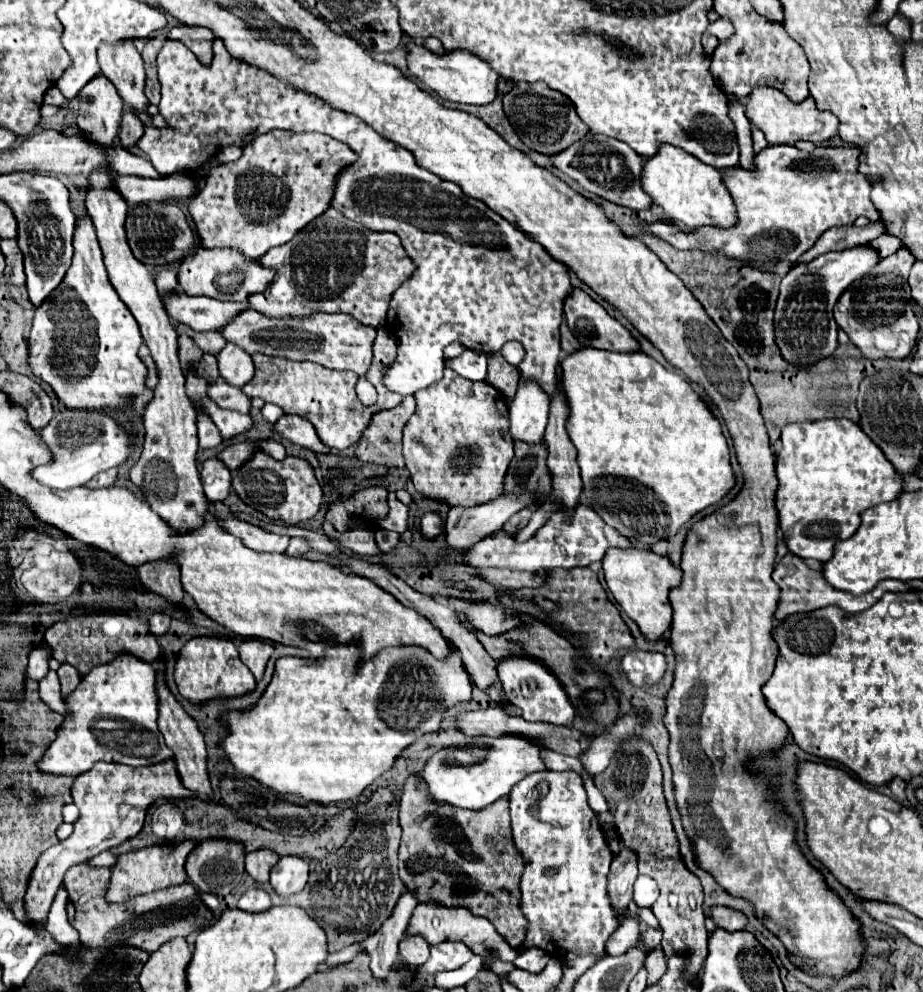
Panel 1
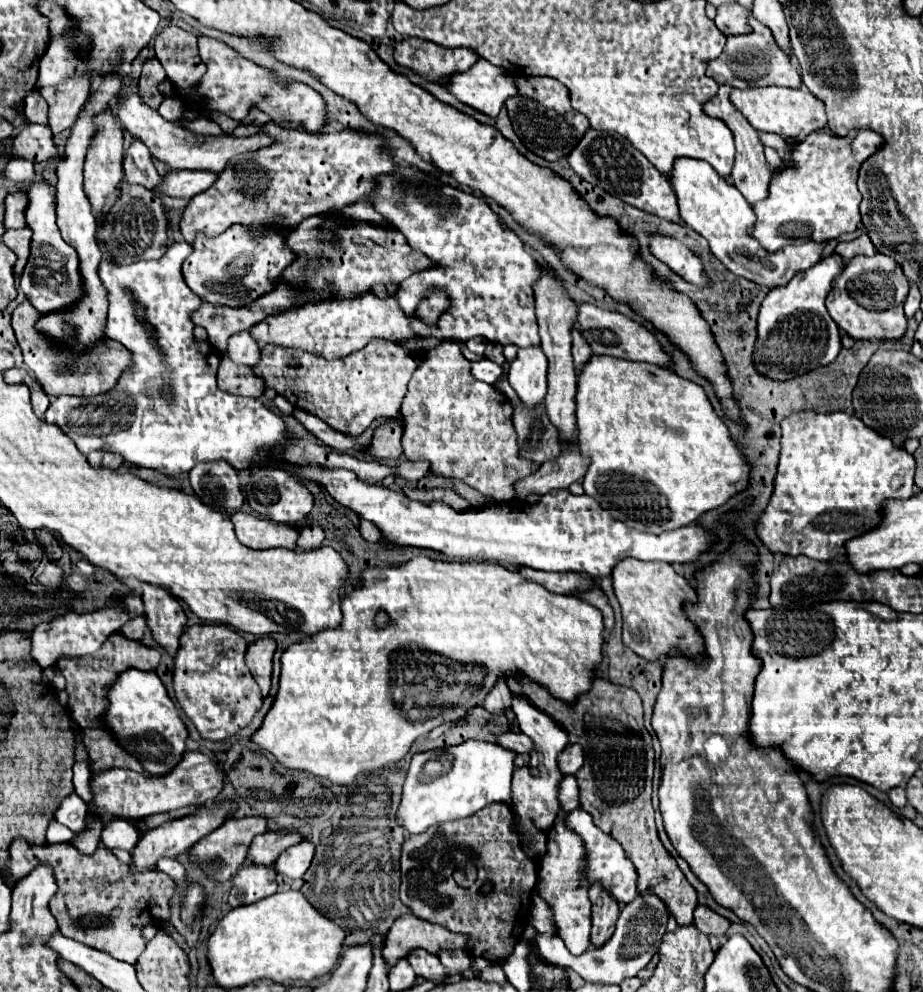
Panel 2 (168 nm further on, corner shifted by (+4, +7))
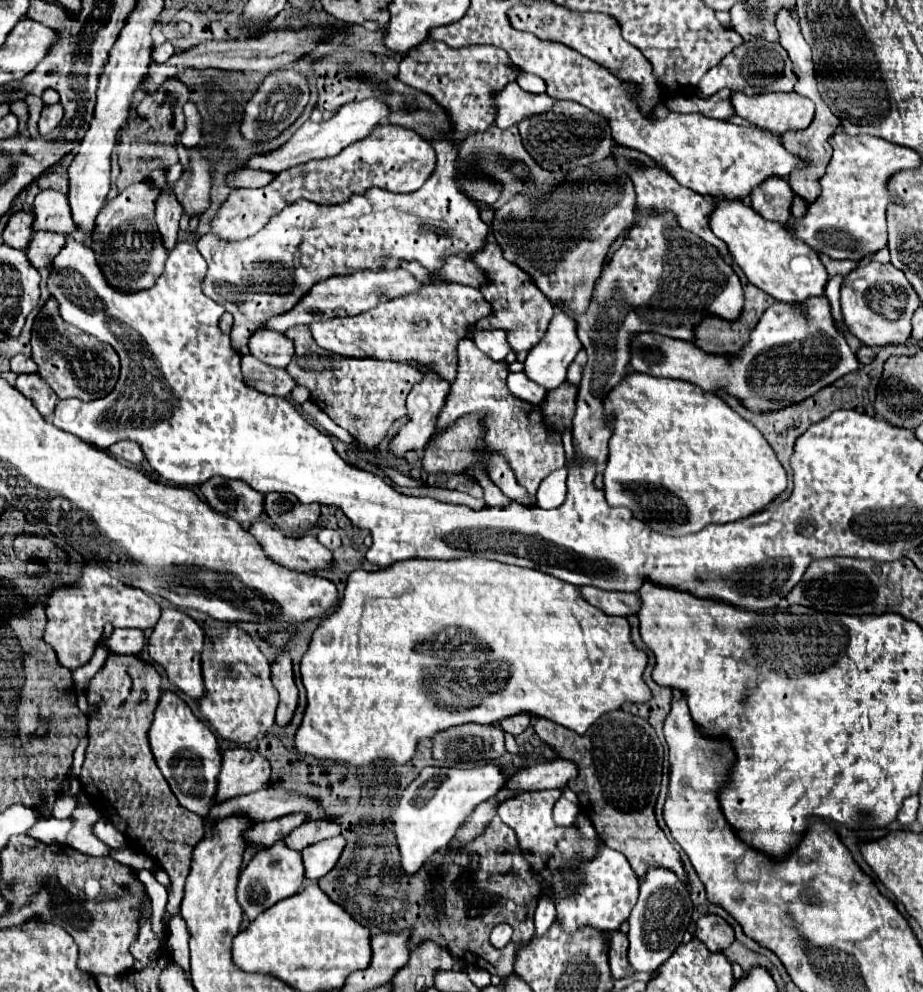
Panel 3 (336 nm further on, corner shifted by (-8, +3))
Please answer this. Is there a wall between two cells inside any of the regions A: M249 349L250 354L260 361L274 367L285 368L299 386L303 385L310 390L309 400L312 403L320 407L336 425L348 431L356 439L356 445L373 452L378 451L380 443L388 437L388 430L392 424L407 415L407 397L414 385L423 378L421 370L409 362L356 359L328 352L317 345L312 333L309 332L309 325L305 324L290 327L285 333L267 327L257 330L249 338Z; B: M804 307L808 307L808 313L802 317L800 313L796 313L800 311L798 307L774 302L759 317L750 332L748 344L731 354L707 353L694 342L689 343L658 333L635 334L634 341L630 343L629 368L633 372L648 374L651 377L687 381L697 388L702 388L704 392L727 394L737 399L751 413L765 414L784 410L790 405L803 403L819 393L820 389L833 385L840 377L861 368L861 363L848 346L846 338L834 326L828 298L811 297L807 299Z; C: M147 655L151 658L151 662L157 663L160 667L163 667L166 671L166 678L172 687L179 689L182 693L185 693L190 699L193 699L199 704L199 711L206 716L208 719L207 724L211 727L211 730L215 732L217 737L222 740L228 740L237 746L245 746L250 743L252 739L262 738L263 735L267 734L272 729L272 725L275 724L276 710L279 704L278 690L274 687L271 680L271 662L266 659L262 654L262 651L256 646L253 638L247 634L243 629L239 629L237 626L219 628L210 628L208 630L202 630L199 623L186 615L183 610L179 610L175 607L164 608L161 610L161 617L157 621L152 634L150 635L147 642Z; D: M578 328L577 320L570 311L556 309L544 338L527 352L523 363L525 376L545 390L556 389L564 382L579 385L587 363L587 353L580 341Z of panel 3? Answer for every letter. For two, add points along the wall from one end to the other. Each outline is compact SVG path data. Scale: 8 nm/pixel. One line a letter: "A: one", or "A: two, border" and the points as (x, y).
A: two, border (285, 333), (294, 346), (294, 353), (285, 368)
B: one
C: two, border (205, 630), (200, 655), (200, 667), (206, 694), (197, 702)
D: two, border (582, 347), (567, 367), (565, 381)

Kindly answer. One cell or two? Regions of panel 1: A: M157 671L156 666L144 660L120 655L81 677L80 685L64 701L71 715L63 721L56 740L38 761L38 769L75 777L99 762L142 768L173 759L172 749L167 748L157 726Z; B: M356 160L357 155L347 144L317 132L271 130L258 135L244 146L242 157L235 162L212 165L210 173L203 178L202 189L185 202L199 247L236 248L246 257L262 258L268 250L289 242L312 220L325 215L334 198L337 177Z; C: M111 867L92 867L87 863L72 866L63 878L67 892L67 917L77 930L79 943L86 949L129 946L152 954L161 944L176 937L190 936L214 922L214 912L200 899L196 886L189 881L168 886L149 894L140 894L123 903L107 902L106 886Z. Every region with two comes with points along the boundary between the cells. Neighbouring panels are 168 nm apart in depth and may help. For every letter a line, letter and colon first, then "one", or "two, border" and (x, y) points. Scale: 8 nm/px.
A: one
B: one
C: one

